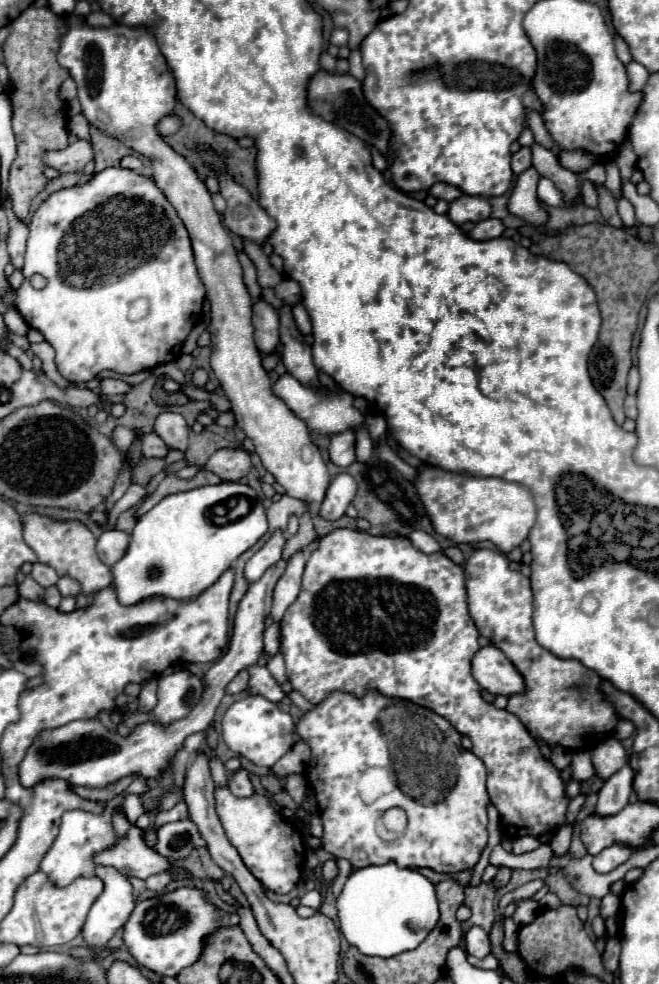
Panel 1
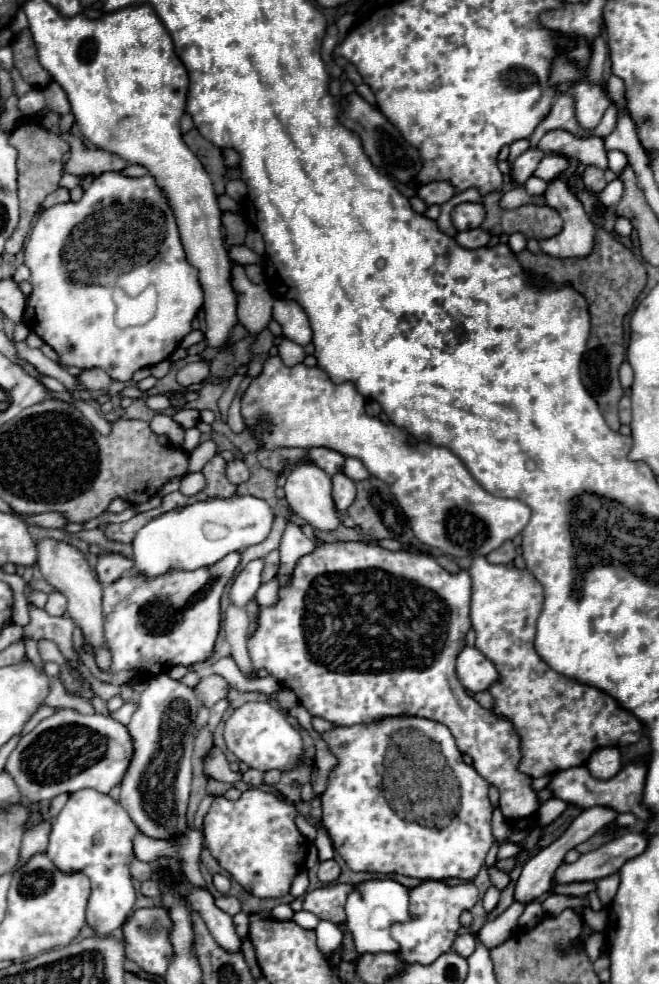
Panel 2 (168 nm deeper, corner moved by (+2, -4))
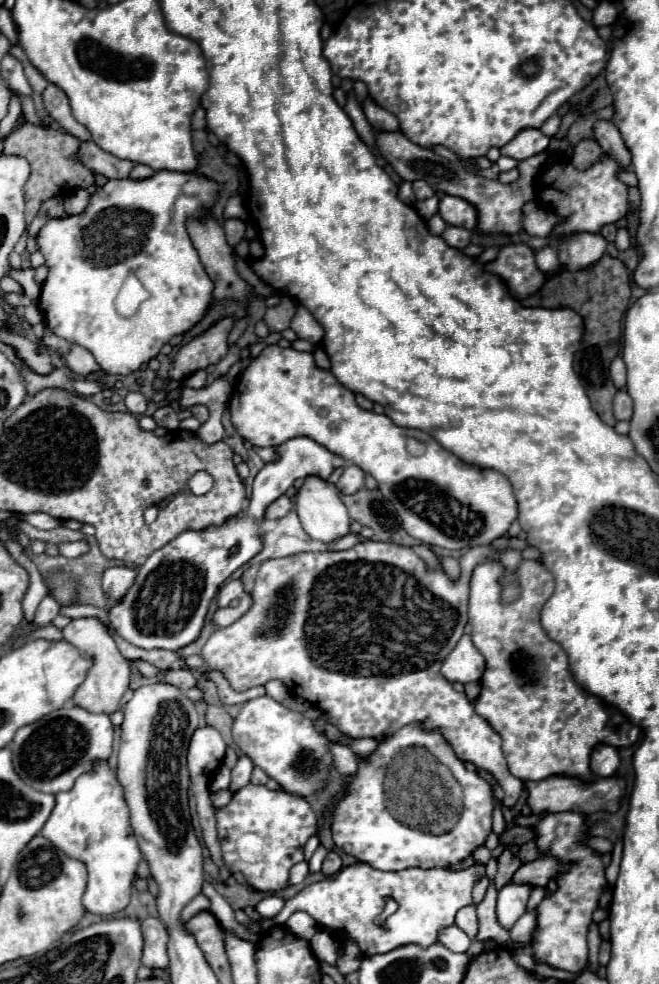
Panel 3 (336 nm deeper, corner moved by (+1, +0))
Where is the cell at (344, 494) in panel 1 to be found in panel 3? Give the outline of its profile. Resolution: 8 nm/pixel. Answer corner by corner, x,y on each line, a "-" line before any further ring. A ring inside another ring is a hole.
347,466
335,486
343,494
355,494
357,490
363,488
363,480
365,480
365,472
359,466

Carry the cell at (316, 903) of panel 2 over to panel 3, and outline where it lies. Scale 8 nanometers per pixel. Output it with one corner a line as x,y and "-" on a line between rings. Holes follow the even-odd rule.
357,862
353,866
343,868
337,876
323,878
323,880
313,882
307,888
303,888
295,898
291,898
291,900
285,902
283,910
273,920
275,920
275,924
281,926
293,912
303,910
321,928
327,928
327,930
335,932
343,940
355,942
359,946
359,950
361,950
363,956
383,954
383,952
395,950
395,948
405,946
405,944
419,944
419,946
427,948
427,946
431,946
431,944
437,942
437,934
439,934
441,928
453,924
455,914
457,914
459,908
463,908
467,904
473,904
471,890
473,890
475,880
481,878
481,876
485,876
485,866
479,866
479,864
475,864
471,868
463,868
463,870
453,870
453,868
429,868
429,870
423,870
423,868
405,868
401,872
381,872
381,870
371,868
365,862
-
387,894
399,904
399,908
397,908
395,914
391,914
383,922
383,926
379,926
379,924
375,924
375,918
383,912

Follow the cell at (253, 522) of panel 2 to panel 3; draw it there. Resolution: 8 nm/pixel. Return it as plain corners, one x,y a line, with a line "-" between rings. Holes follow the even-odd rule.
281,496
279,500
275,500
269,508
267,508
267,512
265,512
265,518
267,520
273,520
273,518
281,518
281,516
285,516
289,510
293,508
293,502
291,502
291,498
287,498
287,496

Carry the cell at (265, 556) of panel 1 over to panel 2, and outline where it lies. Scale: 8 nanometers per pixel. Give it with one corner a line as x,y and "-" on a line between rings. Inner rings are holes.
262,558
260,560
252,560
252,562
246,564
246,568
236,576
236,580
234,580
232,588
230,588
230,602
232,604
246,606
254,598
258,586
262,584
260,582
262,568
264,568
264,560

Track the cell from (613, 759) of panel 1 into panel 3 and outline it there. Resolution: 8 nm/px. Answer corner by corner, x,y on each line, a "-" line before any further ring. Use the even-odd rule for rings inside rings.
599,744
591,752
591,772
597,778
609,778
619,768
619,754
613,746

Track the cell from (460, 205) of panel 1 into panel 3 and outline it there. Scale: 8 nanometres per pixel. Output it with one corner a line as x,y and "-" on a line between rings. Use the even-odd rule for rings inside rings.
443,194
439,200
439,214
451,226
461,226
467,230
473,230
477,226
475,208
467,200
457,198
457,196

